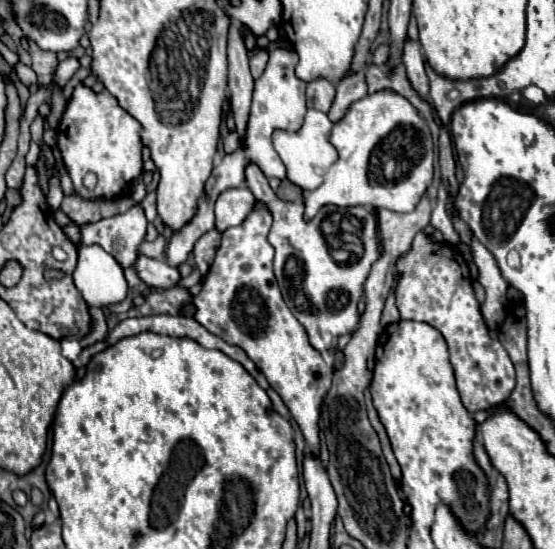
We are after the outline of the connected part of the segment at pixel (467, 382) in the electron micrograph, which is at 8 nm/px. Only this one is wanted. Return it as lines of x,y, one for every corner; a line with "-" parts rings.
424,232
414,236
412,248
398,258
398,280
394,288
396,306
402,320
416,320
434,326
446,340
450,362
454,368
456,388
464,408
472,414
502,404
514,390
514,364
498,340
492,340
480,314
480,304
472,290
470,270
456,246
444,242
444,256
438,254
440,244
432,242

